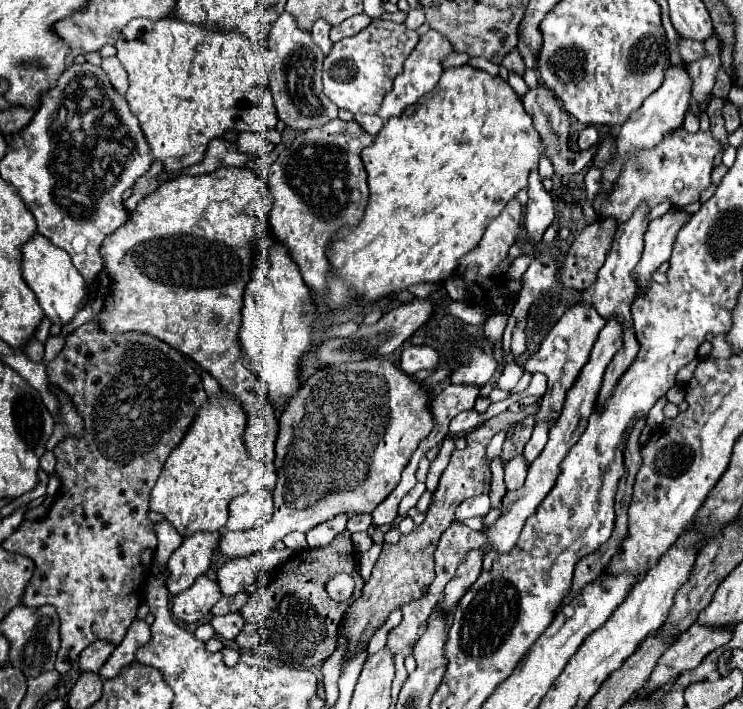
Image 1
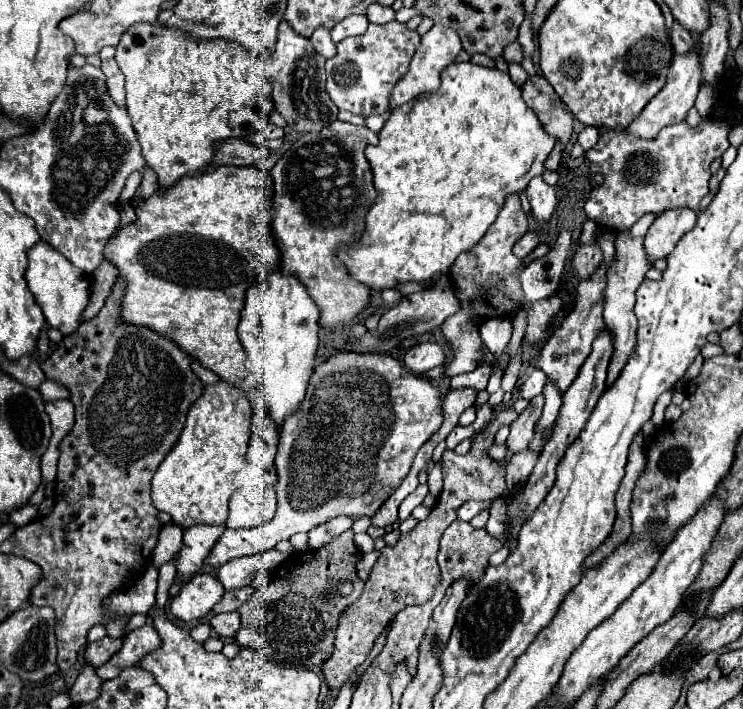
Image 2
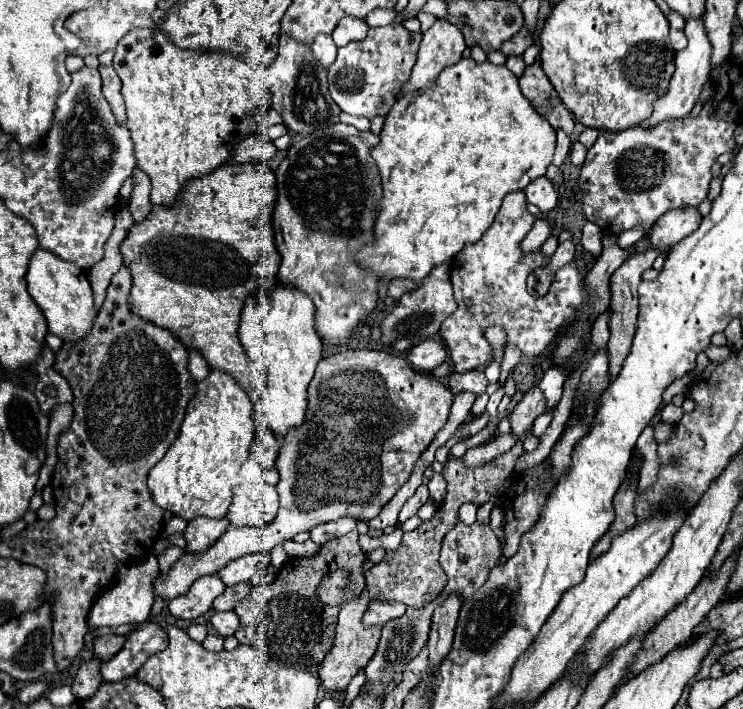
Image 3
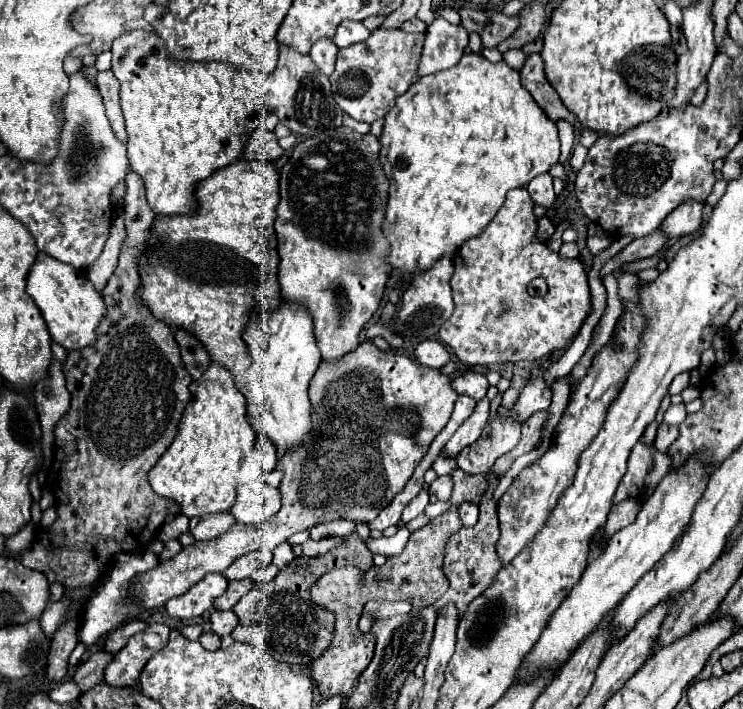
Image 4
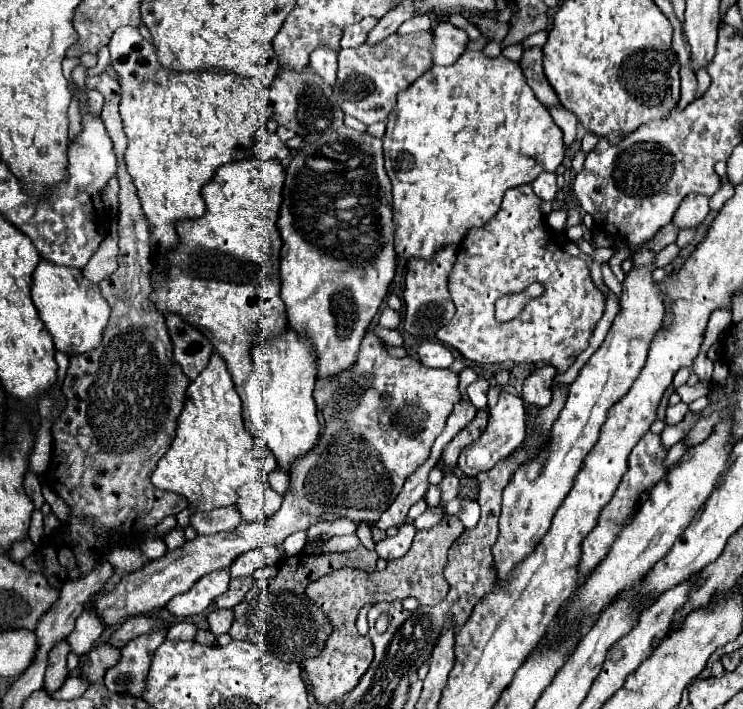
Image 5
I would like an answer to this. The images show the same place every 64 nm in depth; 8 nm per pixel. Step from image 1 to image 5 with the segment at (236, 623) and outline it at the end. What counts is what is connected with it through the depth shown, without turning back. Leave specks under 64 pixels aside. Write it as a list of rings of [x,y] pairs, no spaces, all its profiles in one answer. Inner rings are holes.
[[[216,608],[216,610],[212,610],[208,614],[208,626],[210,626],[210,630],[214,634],[228,632],[232,620],[234,620],[234,612],[232,610],[220,610],[220,608]]]

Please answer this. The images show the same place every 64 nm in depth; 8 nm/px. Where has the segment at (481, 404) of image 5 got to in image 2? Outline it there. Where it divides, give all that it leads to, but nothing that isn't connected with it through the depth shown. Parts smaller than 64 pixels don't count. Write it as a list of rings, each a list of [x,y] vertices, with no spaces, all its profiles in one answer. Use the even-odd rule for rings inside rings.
[[[480,364],[476,370],[468,372],[468,374],[458,374],[450,378],[450,388],[458,390],[458,388],[474,388],[474,390],[486,390],[490,378],[490,366],[488,364]]]

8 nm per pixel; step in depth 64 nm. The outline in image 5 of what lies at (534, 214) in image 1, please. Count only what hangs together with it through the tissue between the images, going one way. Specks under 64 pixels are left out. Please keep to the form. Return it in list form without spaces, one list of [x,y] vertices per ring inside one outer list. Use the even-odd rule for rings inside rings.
[[[542,172],[542,174],[532,182],[532,188],[534,188],[534,192],[536,192],[542,200],[554,200],[556,190],[558,190],[558,186],[556,186],[556,174],[552,174],[552,172]]]

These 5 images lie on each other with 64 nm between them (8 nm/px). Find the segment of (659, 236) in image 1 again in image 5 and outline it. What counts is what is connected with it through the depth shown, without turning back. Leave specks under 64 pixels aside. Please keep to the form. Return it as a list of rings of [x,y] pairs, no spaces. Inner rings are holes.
[[[686,196],[686,200],[680,204],[678,212],[674,214],[672,222],[678,228],[692,228],[692,226],[698,226],[706,218],[708,212],[710,212],[708,196]]]

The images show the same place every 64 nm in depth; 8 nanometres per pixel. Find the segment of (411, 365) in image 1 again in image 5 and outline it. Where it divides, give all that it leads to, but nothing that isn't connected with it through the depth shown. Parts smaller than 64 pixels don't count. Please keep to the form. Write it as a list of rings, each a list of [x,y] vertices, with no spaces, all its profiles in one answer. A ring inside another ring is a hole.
[[[424,342],[418,348],[418,356],[420,362],[430,368],[450,368],[450,364],[454,362],[452,352],[442,342]]]

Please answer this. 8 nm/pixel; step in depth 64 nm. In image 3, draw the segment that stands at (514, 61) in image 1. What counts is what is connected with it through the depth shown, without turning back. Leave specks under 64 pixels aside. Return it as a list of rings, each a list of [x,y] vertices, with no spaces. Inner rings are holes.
[[[524,26],[516,36],[512,36],[510,40],[506,40],[506,44],[502,44],[500,52],[506,54],[506,56],[510,56],[510,54],[518,54],[518,56],[520,56],[530,44],[534,44],[534,36],[532,36],[532,32]]]

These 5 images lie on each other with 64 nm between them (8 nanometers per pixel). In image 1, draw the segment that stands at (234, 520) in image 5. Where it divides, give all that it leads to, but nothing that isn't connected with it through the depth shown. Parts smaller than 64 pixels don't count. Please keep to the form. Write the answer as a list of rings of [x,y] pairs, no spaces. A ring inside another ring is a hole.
[[[198,532],[184,538],[182,546],[168,560],[168,570],[172,572],[168,580],[168,592],[172,596],[184,592],[208,570],[212,550],[218,546],[218,540],[220,532]]]

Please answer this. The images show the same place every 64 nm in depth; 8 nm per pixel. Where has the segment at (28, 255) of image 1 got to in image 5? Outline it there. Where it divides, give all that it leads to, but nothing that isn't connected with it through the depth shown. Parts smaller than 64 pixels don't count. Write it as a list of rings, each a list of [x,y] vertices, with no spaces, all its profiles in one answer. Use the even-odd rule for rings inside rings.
[[[42,260],[32,274],[32,302],[46,330],[54,338],[58,352],[66,356],[80,356],[82,352],[98,348],[102,332],[110,318],[110,306],[106,304],[100,288],[90,284],[90,280],[86,280],[80,270],[56,266]]]

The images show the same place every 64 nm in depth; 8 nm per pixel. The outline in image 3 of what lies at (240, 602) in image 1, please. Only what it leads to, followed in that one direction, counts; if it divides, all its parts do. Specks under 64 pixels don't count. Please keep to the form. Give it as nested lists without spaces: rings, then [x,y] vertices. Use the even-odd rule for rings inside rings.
[[[242,582],[242,584],[228,586],[224,590],[224,594],[214,600],[214,610],[234,610],[234,606],[250,592],[250,588],[252,588],[250,582]]]

